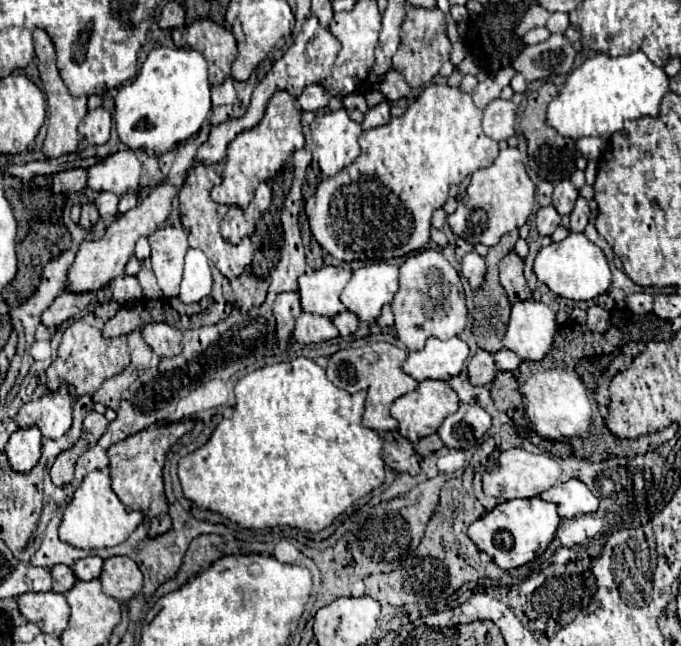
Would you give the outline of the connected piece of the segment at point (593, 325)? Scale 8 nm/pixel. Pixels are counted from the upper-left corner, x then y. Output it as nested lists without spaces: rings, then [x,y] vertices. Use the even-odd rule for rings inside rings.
[[[590,306],[588,308],[588,322],[586,324],[592,332],[608,332],[608,328],[612,326],[610,324],[610,314],[600,306]]]

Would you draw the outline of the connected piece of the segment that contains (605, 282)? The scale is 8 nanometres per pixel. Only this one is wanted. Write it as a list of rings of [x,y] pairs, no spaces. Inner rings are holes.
[[[570,234],[566,240],[558,244],[552,242],[544,246],[534,260],[534,272],[538,280],[544,282],[554,294],[568,300],[592,300],[604,294],[610,286],[608,260],[604,258],[602,250],[584,234]]]

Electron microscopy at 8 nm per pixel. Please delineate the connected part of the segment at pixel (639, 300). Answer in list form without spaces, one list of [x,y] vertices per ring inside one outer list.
[[[648,292],[630,294],[630,296],[626,298],[626,304],[628,304],[628,308],[630,308],[634,314],[648,314],[648,312],[652,312],[652,302],[654,302],[654,298],[652,298]]]

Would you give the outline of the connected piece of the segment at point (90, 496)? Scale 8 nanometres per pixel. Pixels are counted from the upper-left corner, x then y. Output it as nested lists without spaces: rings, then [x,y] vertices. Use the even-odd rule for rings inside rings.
[[[94,470],[82,480],[82,484],[74,492],[72,502],[66,506],[62,514],[62,522],[58,526],[58,536],[62,542],[82,550],[110,548],[122,544],[136,530],[142,518],[144,516],[140,512],[126,512],[124,504],[110,488],[108,470]]]

